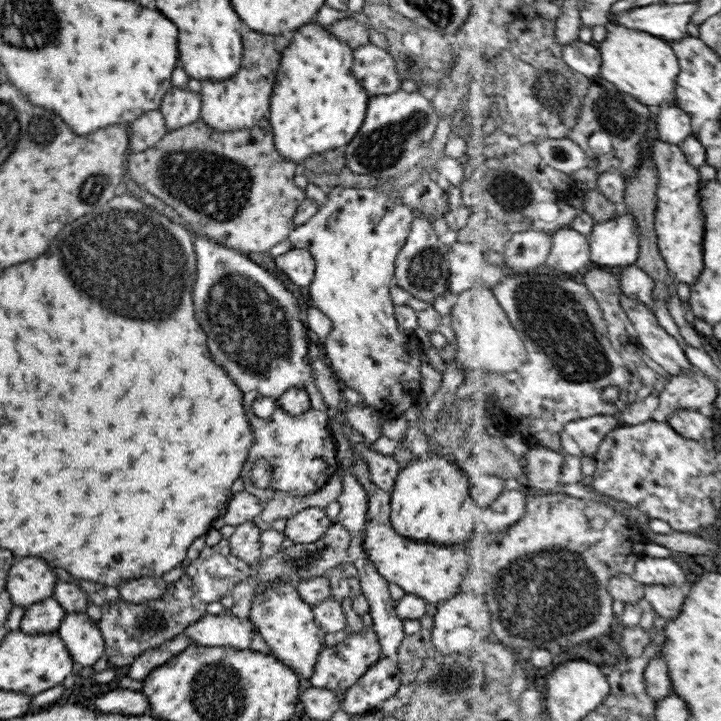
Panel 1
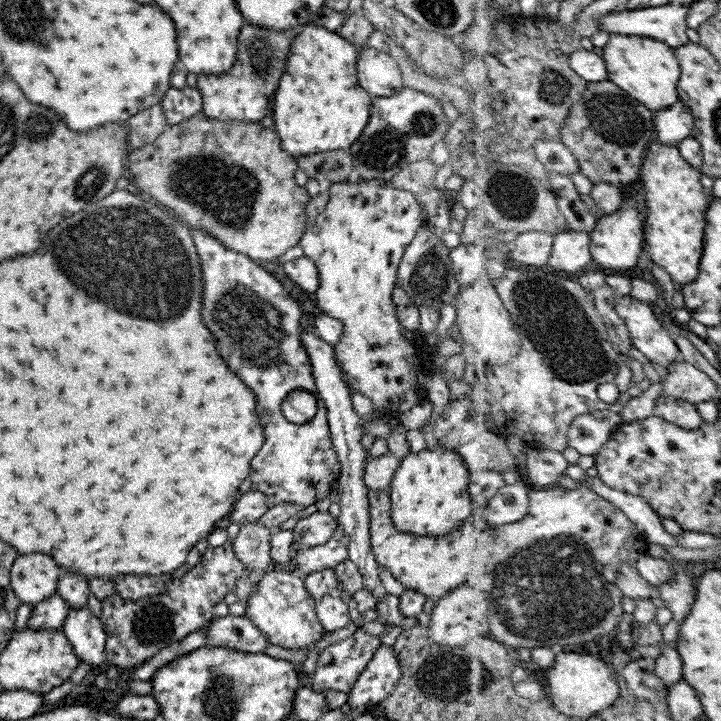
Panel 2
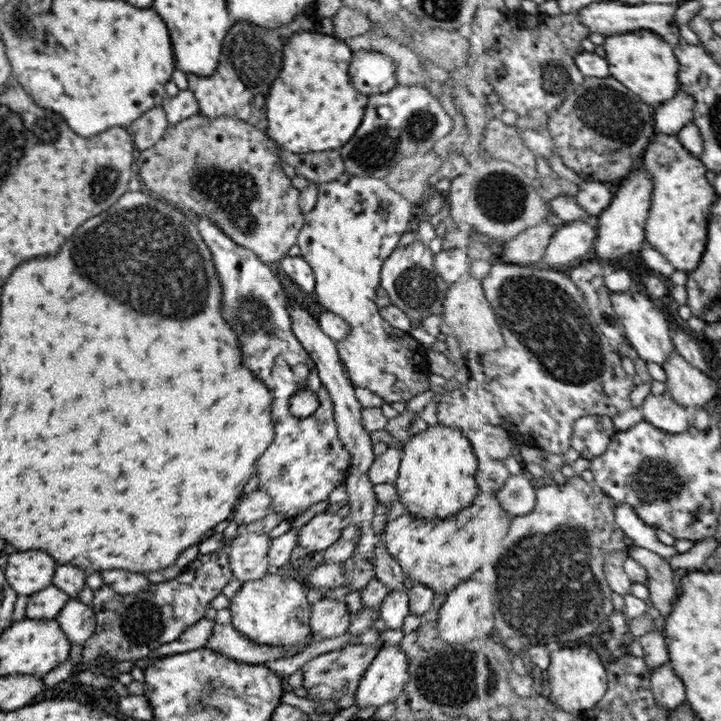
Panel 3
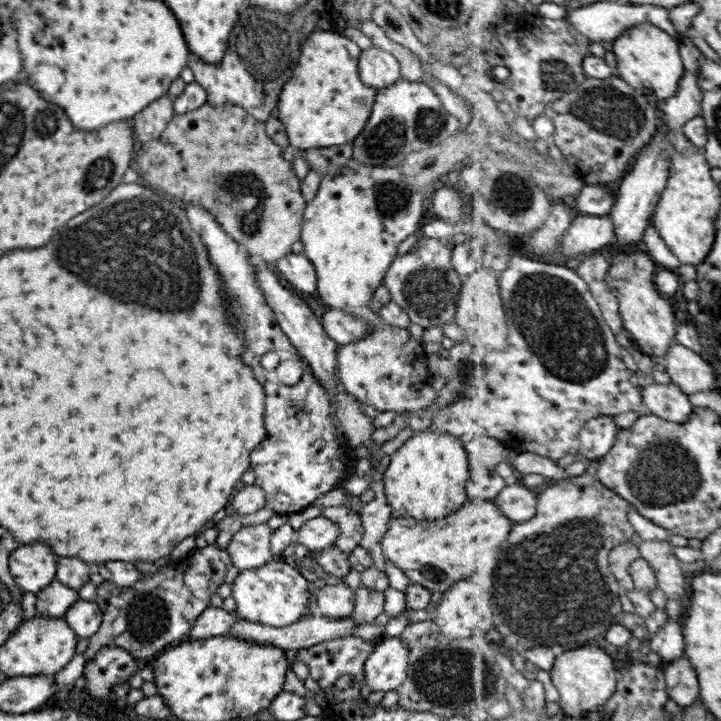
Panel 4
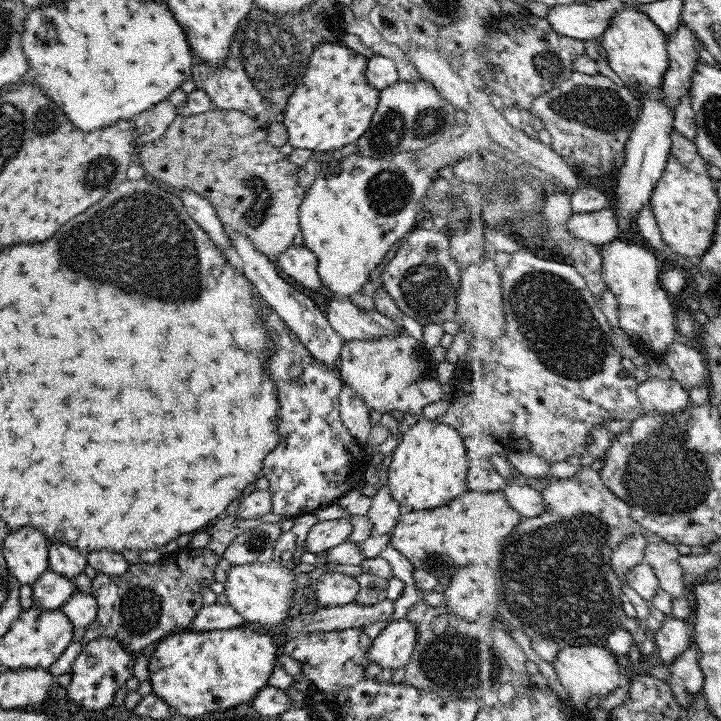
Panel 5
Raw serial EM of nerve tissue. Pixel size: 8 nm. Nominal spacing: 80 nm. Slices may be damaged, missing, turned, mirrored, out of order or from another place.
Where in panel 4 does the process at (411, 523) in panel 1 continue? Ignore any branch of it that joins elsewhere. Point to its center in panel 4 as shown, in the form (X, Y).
(425, 480)

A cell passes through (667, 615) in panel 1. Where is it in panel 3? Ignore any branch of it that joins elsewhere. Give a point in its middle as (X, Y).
(663, 591)

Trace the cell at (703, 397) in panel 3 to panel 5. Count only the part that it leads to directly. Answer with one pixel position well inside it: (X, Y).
(689, 368)

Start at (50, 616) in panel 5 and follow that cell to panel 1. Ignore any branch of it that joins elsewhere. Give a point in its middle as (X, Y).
(25, 664)

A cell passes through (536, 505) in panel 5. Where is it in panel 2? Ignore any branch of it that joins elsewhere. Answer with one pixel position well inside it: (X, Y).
(511, 505)

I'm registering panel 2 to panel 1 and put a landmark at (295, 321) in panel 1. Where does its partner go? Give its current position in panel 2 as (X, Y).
(302, 326)

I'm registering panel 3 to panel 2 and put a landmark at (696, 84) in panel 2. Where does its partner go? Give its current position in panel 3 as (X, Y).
(693, 80)

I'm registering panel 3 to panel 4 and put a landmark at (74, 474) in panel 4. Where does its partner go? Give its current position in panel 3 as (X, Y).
(77, 481)

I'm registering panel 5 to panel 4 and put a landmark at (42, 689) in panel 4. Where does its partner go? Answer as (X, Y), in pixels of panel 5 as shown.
(36, 686)

